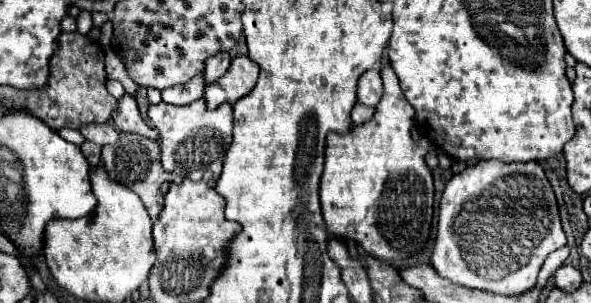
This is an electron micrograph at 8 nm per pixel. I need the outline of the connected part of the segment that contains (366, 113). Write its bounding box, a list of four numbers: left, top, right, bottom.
[352,102,374,124]

